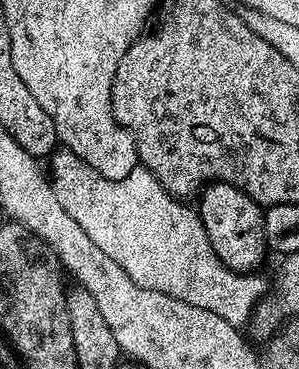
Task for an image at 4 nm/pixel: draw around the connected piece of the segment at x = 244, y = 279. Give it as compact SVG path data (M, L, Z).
M65 150L55 151L49 157L48 163L50 163L50 168L48 164L48 176L54 185L56 198L60 198L60 206L64 206L64 210L68 210L68 214L72 214L72 218L76 218L76 223L82 227L84 234L88 234L88 238L92 238L92 242L96 242L96 246L100 246L100 250L104 250L104 254L108 254L108 258L112 258L112 262L116 262L116 266L120 266L120 270L124 270L124 274L128 274L128 278L132 278L132 282L136 282L136 286L144 286L148 290L156 290L160 294L168 294L172 298L180 298L180 302L200 306L200 310L212 310L212 314L220 314L220 318L224 318L224 322L228 322L236 329L241 329L242 324L248 323L250 316L252 320L256 309L261 305L268 292L265 278L254 276L258 274L251 274L250 272L234 272L228 266L224 266L224 262L220 262L220 258L216 258L216 250L212 250L212 242L208 242L208 234L204 230L202 219L198 217L197 211L191 205L190 208L186 205L189 203L183 202L168 190L164 190L164 186L150 171L139 166L132 170L132 174L128 174L128 178L109 180L101 176L96 170L92 170L92 166L84 163L75 152Z

